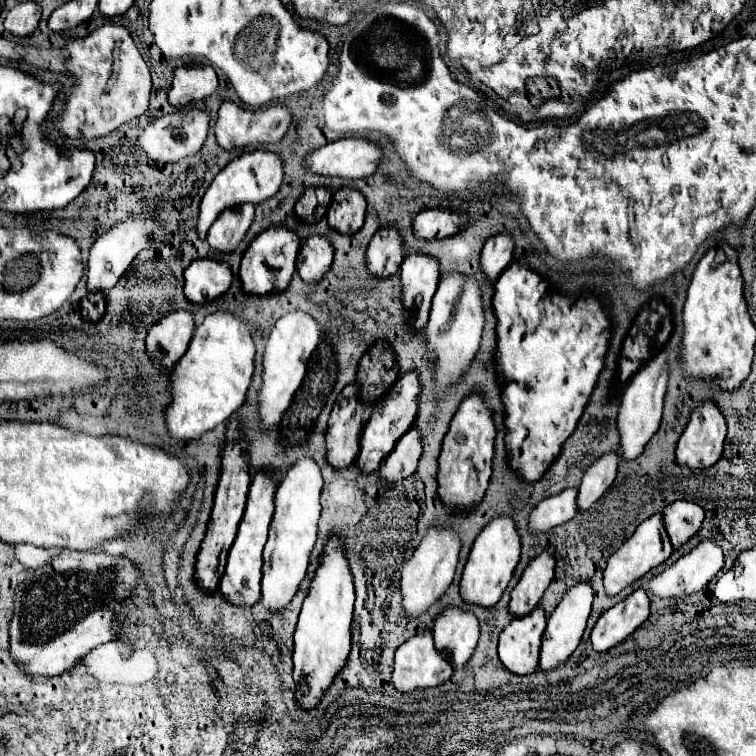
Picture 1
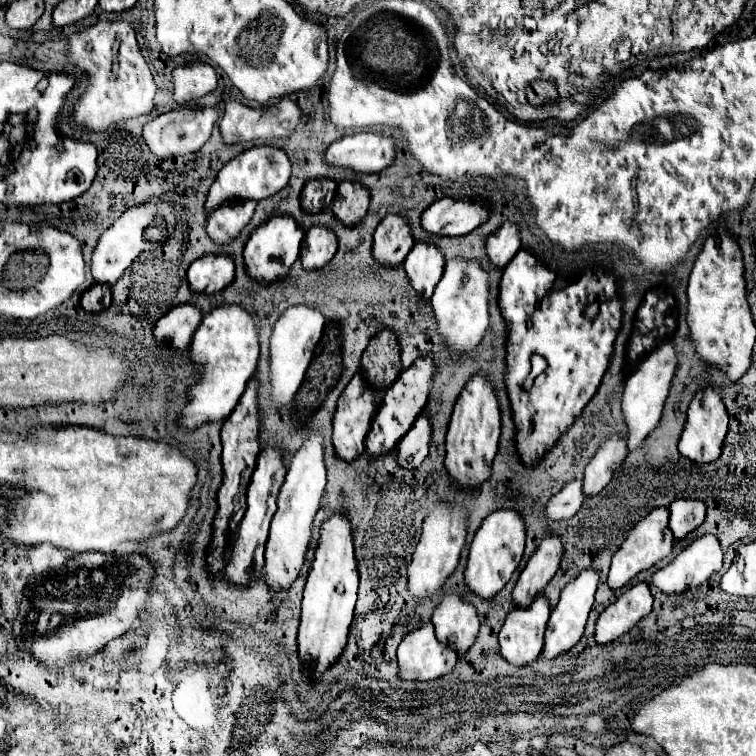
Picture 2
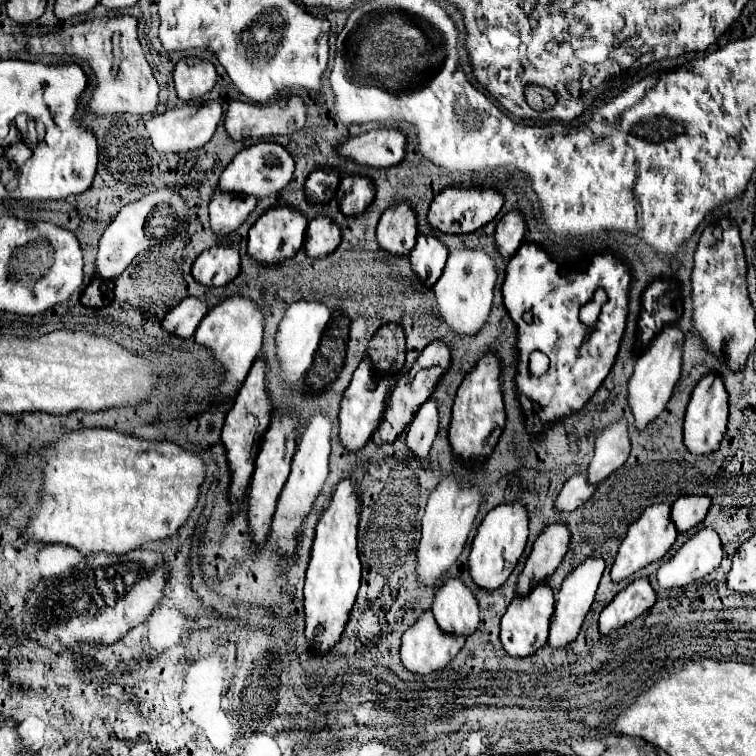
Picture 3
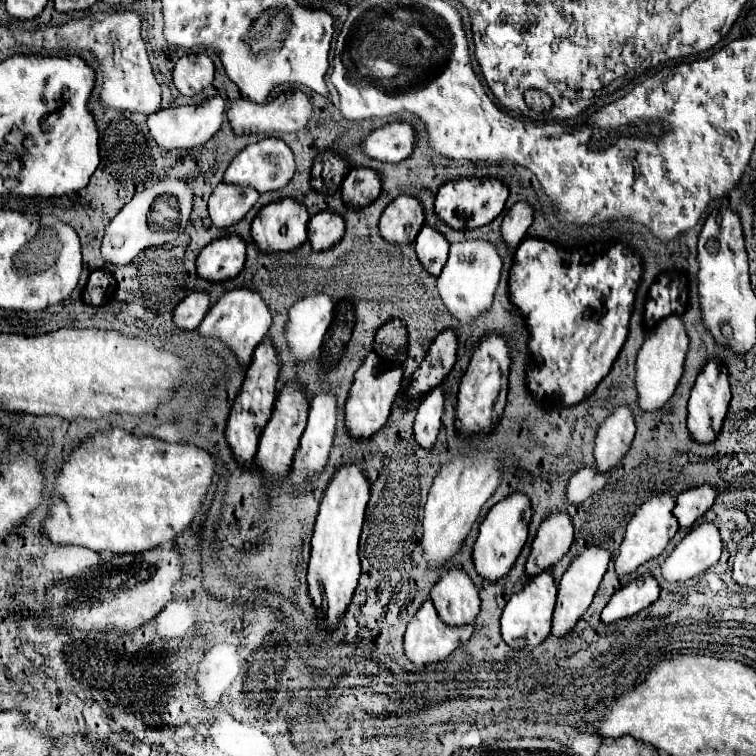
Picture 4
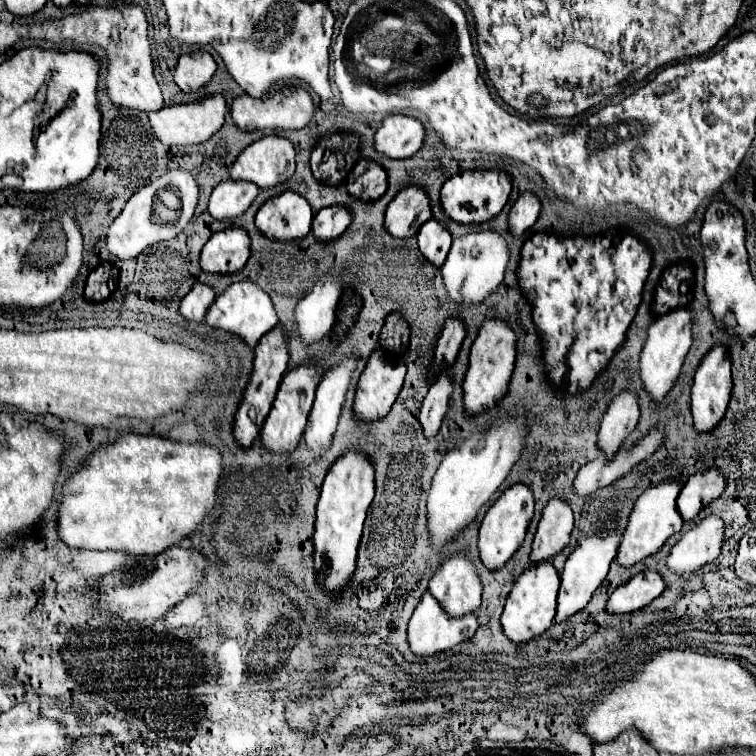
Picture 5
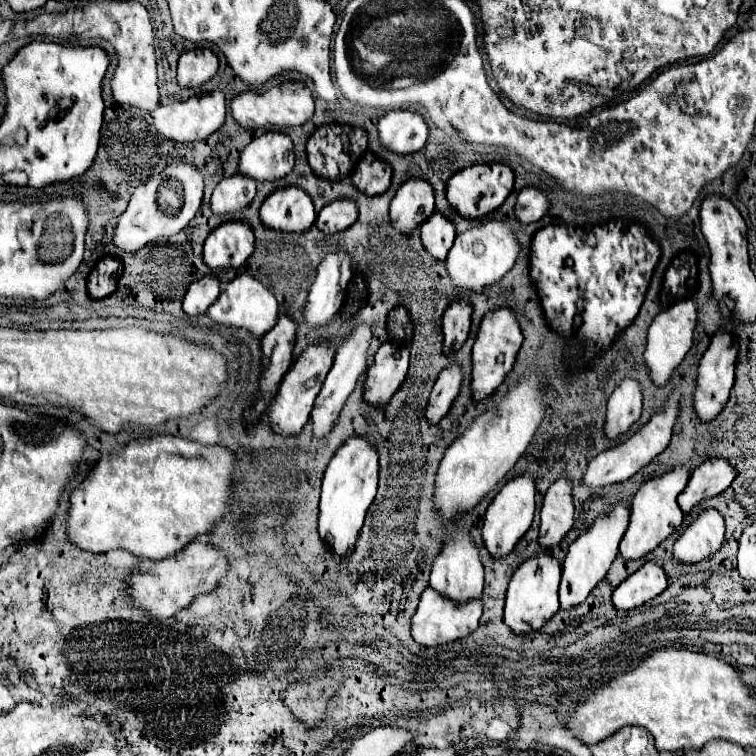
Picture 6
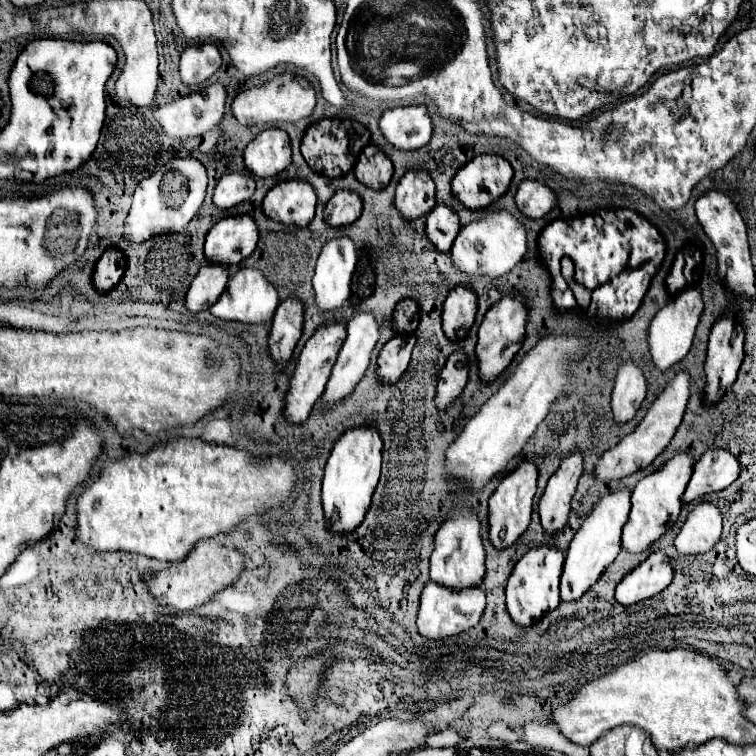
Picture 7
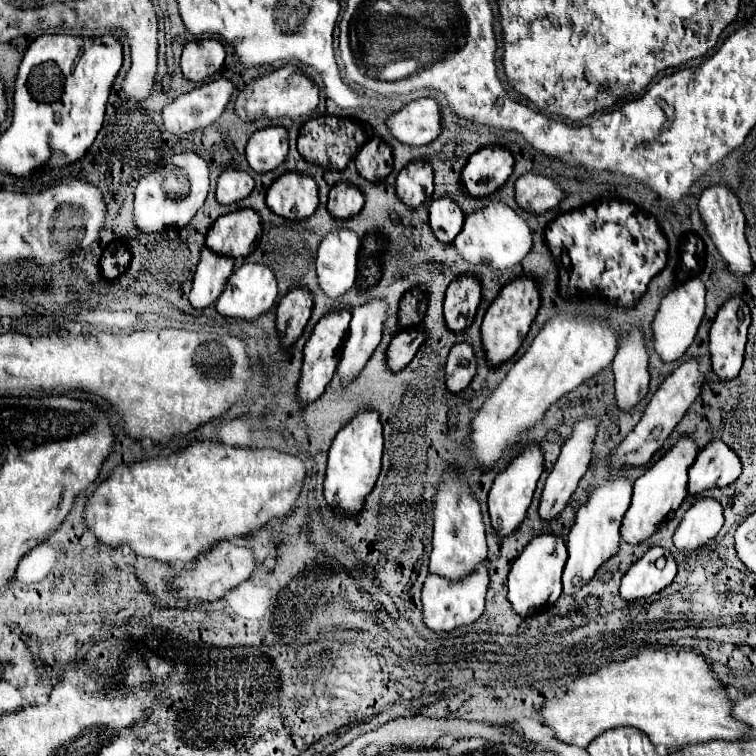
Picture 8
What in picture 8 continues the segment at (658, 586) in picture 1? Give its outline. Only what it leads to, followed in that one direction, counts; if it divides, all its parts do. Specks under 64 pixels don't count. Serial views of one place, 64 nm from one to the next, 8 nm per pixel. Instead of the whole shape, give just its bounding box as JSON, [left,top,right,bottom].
[674,498,724,550]

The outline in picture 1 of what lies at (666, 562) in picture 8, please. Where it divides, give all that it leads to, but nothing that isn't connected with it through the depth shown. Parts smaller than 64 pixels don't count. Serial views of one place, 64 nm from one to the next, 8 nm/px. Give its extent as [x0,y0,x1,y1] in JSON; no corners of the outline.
[592,588,650,652]

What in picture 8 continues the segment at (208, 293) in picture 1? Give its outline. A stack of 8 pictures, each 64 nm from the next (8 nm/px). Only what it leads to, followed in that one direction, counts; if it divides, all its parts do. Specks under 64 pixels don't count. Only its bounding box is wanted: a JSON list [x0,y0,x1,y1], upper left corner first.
[206,208,260,258]

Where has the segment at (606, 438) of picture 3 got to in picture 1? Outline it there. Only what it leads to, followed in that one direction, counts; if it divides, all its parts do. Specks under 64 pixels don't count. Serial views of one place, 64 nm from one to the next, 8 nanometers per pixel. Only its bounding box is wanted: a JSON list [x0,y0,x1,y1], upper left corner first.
[578,450,620,510]

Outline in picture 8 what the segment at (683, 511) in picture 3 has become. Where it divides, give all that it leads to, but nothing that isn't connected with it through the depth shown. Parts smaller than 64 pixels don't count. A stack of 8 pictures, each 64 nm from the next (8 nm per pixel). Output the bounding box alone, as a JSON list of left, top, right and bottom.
[688,440,742,494]

